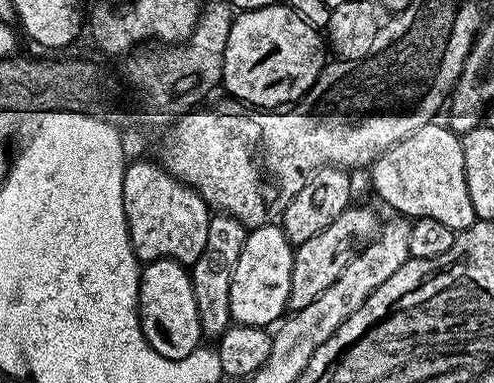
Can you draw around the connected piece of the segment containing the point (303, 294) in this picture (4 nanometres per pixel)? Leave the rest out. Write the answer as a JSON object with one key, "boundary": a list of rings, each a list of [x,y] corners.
{"boundary":[[[350,207],[326,227],[326,231],[318,231],[311,239],[306,239],[306,243],[295,246],[294,249],[294,271],[290,275],[290,299],[288,309],[295,311],[302,307],[310,307],[330,283],[342,275],[342,271],[350,263],[350,259],[359,253],[378,232],[378,220],[368,209],[356,209]]]}

